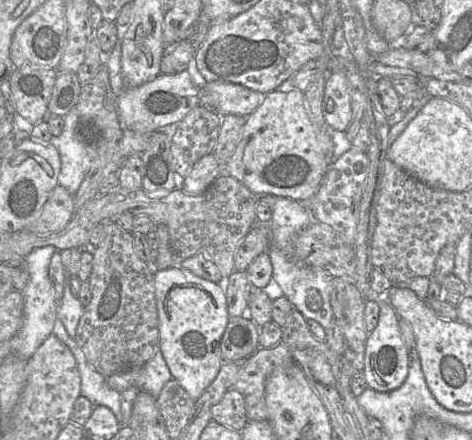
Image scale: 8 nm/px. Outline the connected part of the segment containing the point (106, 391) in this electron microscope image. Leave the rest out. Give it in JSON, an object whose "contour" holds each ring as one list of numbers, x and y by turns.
{"contour":[[60,319,55,320,53,334,72,352,80,373,80,395,88,398,93,406,103,405,115,414,121,423,121,393,111,388,99,372,87,361,76,340,70,336]]}

